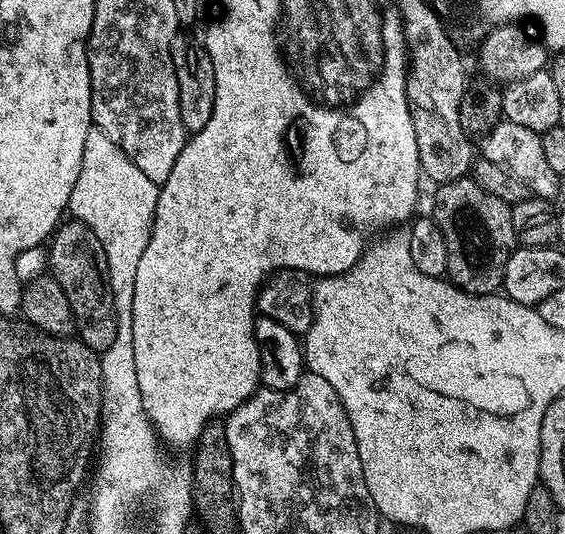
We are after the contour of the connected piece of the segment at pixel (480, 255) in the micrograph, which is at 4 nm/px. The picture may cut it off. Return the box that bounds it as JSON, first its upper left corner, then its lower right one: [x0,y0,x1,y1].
[431,175,518,296]

